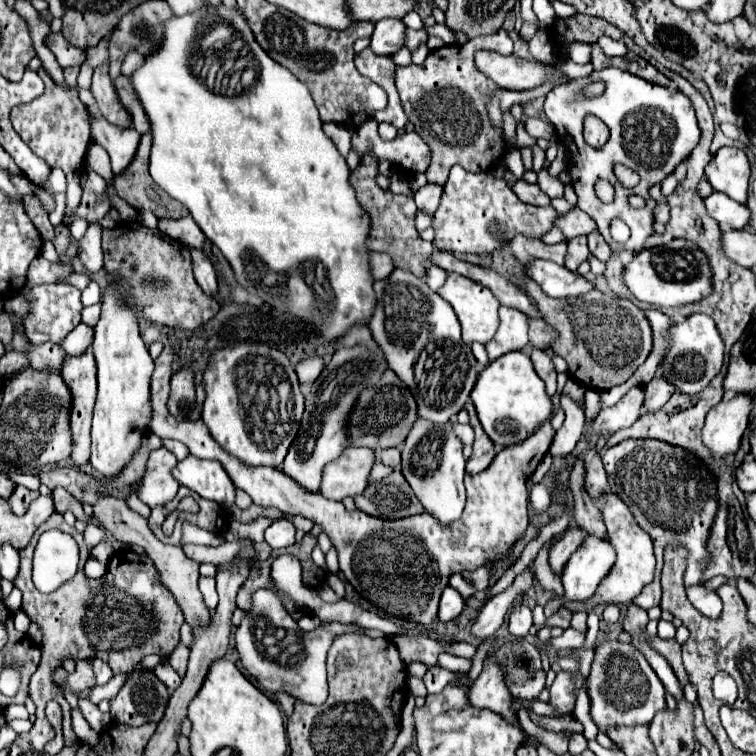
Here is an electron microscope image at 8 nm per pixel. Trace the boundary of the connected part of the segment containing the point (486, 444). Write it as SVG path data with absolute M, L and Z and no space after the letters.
M471 400L465 404L465 410L469 412L471 426L475 430L475 444L473 444L473 454L467 460L467 472L477 474L477 472L483 472L483 470L489 468L489 464L495 458L495 450L493 450L491 438L483 432L481 424L479 424L479 418L477 418L477 412L475 412L475 406L471 404Z

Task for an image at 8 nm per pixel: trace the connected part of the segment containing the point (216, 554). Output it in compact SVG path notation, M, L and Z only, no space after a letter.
M243 538L235 540L235 542L227 542L227 544L221 544L221 546L195 546L195 544L185 544L183 546L183 552L187 558L195 560L195 562L211 562L215 566L223 564L223 562L229 562L233 556L235 556L235 548L239 548L239 544Z

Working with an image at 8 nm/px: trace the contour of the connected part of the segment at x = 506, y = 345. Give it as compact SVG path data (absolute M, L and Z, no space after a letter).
M501 306L499 318L501 318L499 330L493 336L493 340L485 346L491 360L495 360L507 352L523 350L529 346L529 338L527 338L527 320L529 318L523 312Z

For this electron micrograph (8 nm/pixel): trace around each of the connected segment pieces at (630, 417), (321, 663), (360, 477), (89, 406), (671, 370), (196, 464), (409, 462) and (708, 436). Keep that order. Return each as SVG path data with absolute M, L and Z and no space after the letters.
M633 386L615 406L607 406L599 412L599 416L593 420L595 432L609 436L621 428L631 426L641 416L643 398L643 386Z
M259 588L251 596L251 608L245 612L241 624L235 630L235 644L243 666L259 682L261 688L269 692L285 690L293 698L307 704L323 704L327 700L327 676L325 676L325 656L337 634L361 632L353 624L331 622L325 628L315 628L313 632L303 632L297 622L285 610L281 598L275 590Z
M347 448L325 468L321 494L329 500L343 500L345 496L361 494L373 464L375 452L371 452L371 448Z
M91 348L81 356L67 356L61 376L71 388L71 460L75 466L89 462L89 430L97 394L97 368Z
M691 314L685 322L671 326L671 340L673 346L661 364L659 374L663 374L685 394L701 392L723 366L723 340L715 328L715 322L707 314Z
M187 456L173 468L173 476L201 498L209 498L225 508L231 508L235 502L235 486L223 466L215 460Z
M423 418L415 420L403 446L403 476L425 510L433 514L441 524L459 520L465 506L465 458L461 450L463 444L453 432L453 420L447 424L435 424Z
M731 396L711 408L703 428L703 442L715 458L735 454L739 450L753 406L753 396Z

